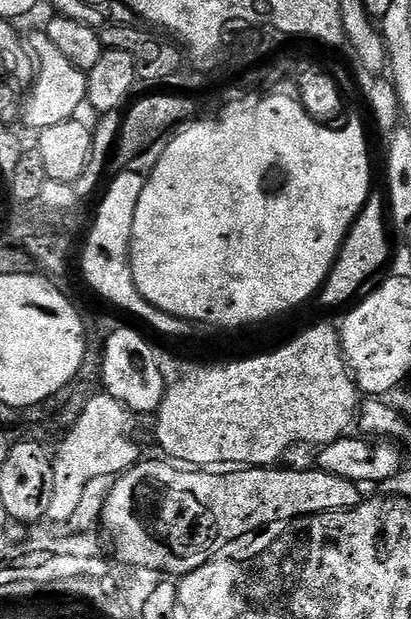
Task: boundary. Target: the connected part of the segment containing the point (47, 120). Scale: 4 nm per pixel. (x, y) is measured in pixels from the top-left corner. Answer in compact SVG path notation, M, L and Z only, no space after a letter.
M41 30L28 37L27 47L35 61L35 79L29 99L25 102L23 121L32 130L55 126L58 122L67 122L78 115L77 112L86 103L89 94L89 77L82 69L73 65L51 42L48 31Z

